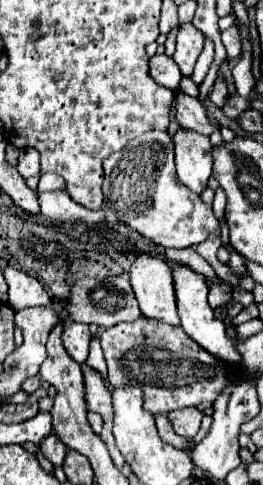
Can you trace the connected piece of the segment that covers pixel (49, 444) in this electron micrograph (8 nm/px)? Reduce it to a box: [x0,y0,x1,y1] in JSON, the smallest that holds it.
[40,433,66,465]

